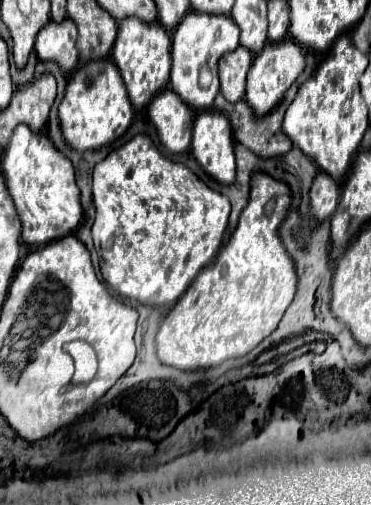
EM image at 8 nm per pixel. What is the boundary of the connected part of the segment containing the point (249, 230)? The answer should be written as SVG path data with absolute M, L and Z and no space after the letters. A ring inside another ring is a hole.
M254 172L250 180L250 200L240 214L240 222L234 228L230 240L220 248L218 256L212 264L200 270L200 274L192 280L190 288L182 294L170 314L164 318L158 334L156 348L158 358L174 366L178 370L198 370L220 366L230 358L238 358L256 348L268 334L272 334L282 320L286 308L290 306L296 292L296 268L294 260L286 252L280 240L280 226L284 224L292 204L292 190L286 182L274 180L266 172ZM274 200L274 212L266 214L266 206Z

